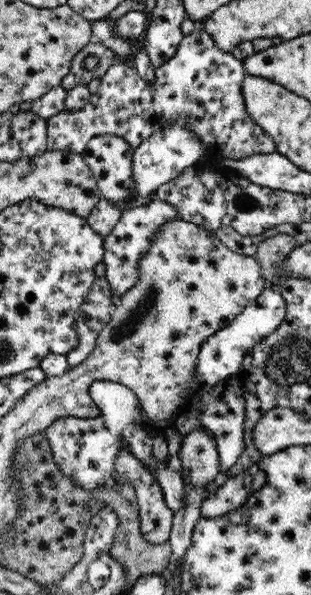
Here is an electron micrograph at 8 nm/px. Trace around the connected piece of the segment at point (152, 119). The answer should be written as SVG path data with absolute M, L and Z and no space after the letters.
M205 30L191 32L184 36L177 52L155 68L153 84L146 84L131 62L116 61L100 78L100 86L96 93L91 93L89 102L79 110L63 110L47 119L47 150L61 150L82 154L88 142L97 135L115 134L125 139L136 149L151 134L160 131L174 120L181 119L187 129L191 129L205 148L219 151L223 161L241 160L254 154L271 154L276 152L273 139L249 116L246 111L242 82L248 74L242 61L232 52L217 48L215 41Z

